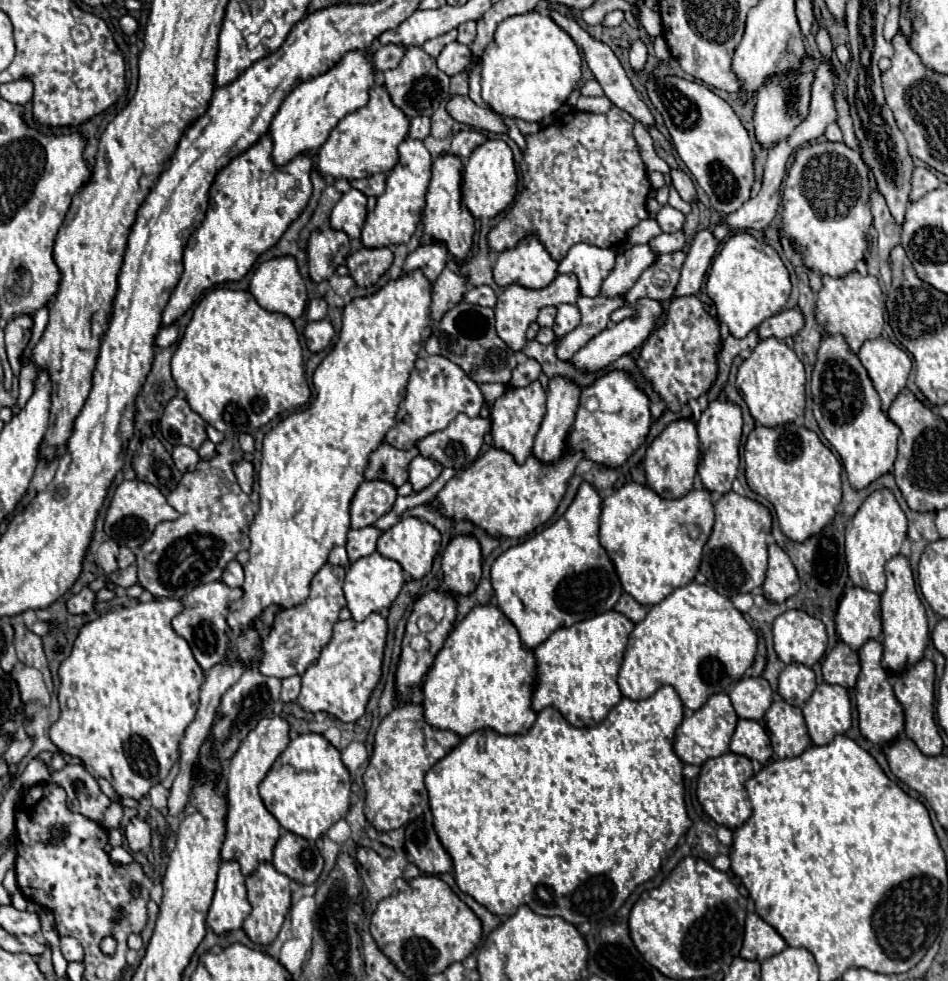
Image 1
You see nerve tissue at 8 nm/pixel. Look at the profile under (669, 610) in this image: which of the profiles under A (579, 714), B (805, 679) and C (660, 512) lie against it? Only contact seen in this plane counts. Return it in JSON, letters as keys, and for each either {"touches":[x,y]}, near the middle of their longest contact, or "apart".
{"A":{"touches":[622,661]},"B":"apart","C":{"touches":[671,592]}}

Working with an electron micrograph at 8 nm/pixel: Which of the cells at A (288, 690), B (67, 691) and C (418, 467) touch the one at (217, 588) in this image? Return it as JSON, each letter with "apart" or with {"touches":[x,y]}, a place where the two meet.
{"A":"apart","B":{"touches":[185,639]},"C":"apart"}

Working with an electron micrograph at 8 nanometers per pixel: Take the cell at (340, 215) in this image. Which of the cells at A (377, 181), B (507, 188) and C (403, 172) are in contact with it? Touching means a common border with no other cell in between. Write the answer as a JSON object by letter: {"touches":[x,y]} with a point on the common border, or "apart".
{"A":{"touches":[360,191]},"B":"apart","C":{"touches":[362,226]}}

